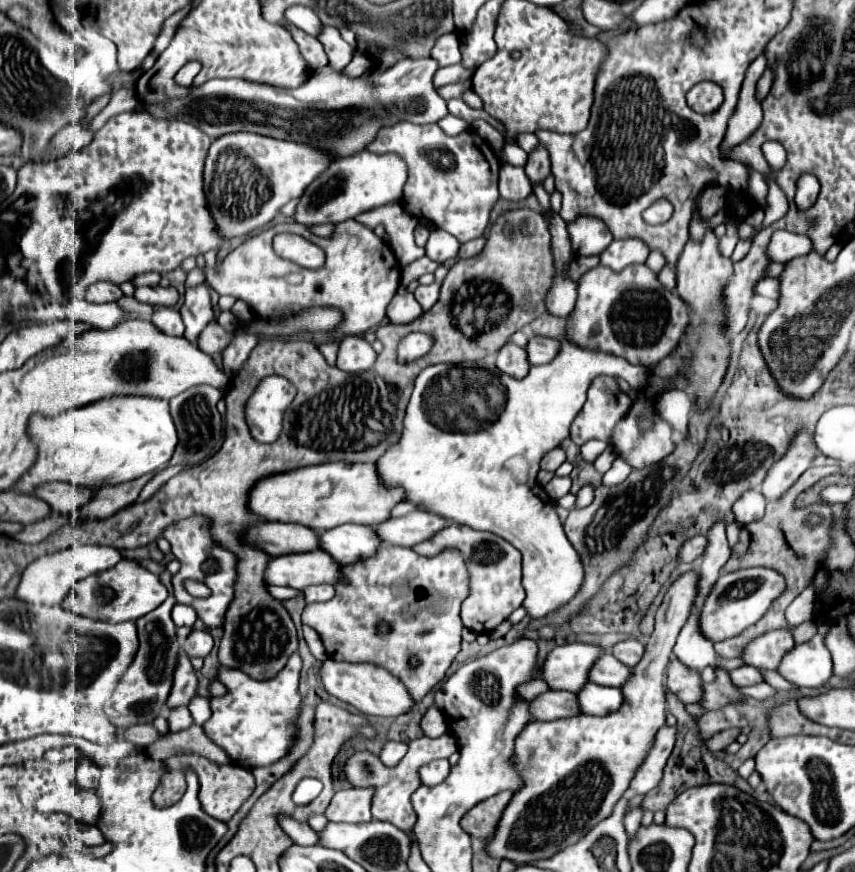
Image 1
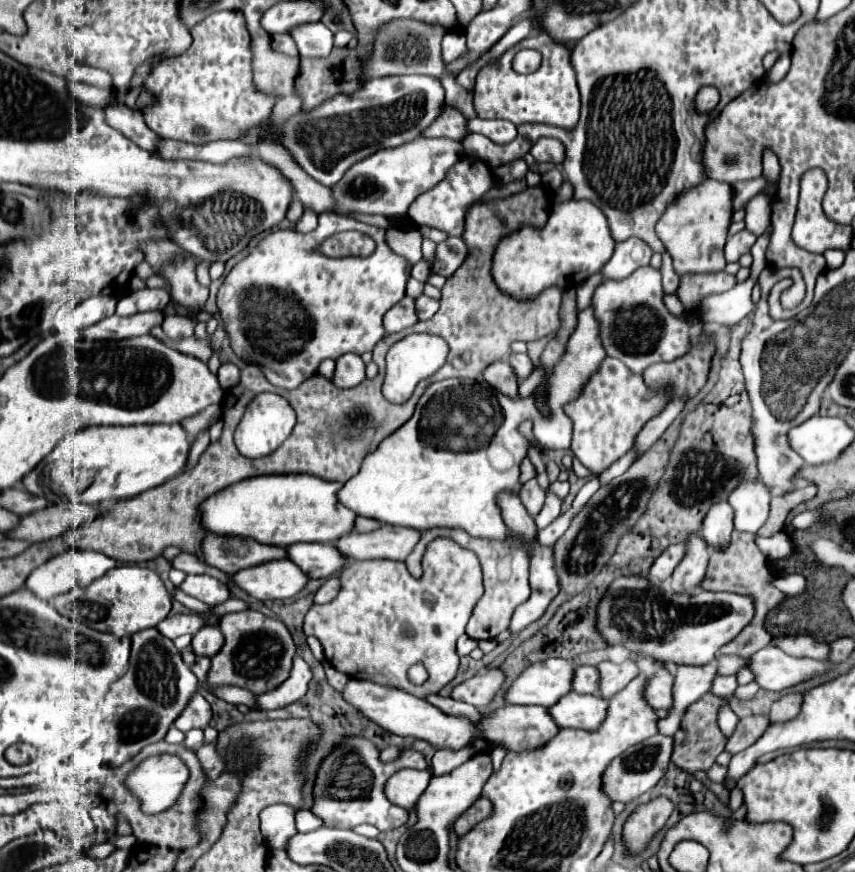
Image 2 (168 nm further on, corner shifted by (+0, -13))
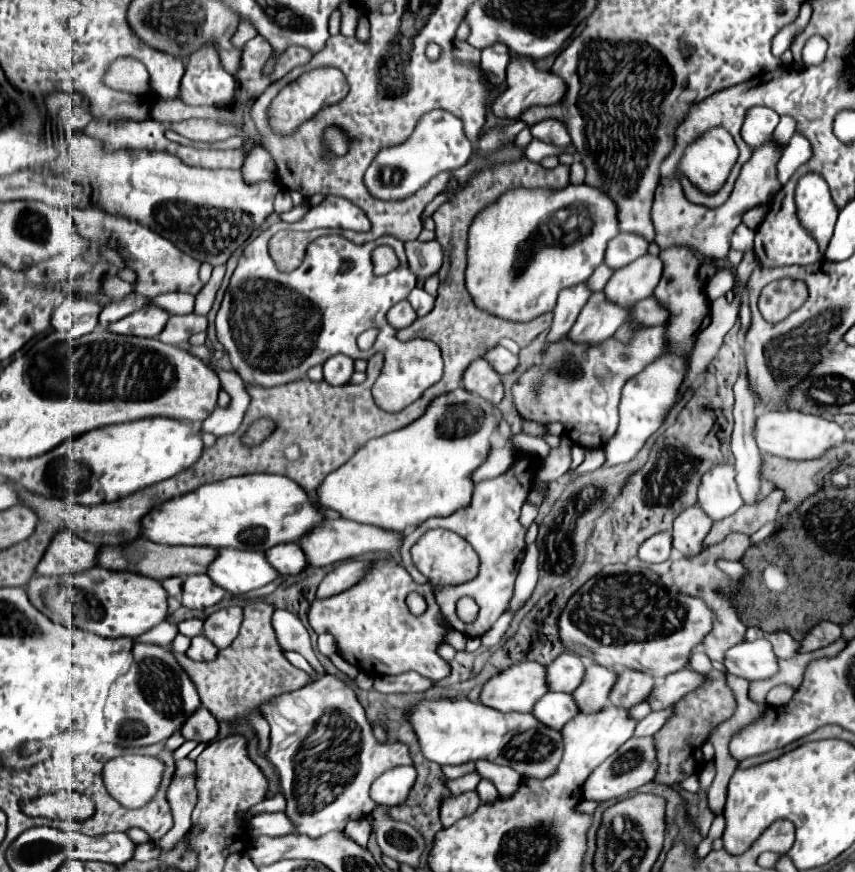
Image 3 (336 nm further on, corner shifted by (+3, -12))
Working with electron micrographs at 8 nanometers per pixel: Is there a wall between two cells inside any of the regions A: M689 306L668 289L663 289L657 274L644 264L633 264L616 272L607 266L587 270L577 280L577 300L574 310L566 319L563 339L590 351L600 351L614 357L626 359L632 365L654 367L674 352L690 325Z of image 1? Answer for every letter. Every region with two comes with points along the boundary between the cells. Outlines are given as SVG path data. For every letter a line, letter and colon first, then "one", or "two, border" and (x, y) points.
A: one

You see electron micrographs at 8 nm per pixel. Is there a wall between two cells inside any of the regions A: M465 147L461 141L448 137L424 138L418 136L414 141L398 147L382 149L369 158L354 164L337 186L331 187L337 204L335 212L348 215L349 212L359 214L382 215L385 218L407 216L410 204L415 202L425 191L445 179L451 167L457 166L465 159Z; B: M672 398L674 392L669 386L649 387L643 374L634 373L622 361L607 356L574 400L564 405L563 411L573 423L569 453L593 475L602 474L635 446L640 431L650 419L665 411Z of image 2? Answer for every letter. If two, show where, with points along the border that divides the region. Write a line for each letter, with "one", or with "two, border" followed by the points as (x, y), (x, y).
A: one
B: one

